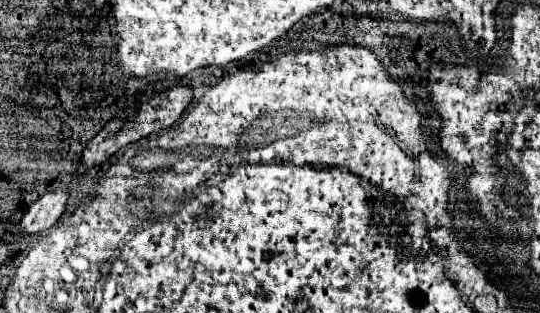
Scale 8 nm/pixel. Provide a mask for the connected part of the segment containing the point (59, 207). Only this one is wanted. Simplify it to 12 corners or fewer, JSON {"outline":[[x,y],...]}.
{"outline":[[55,189],[27,207],[21,233],[41,233],[65,211],[69,189]]}

